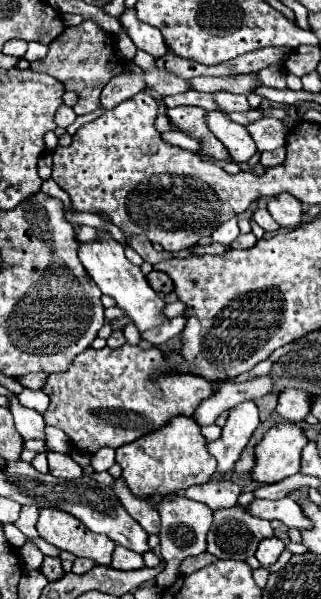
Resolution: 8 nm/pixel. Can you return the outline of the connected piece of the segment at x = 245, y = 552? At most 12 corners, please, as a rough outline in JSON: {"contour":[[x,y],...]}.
{"contour":[[240,505],[214,511],[208,553],[244,561],[272,537]]}

